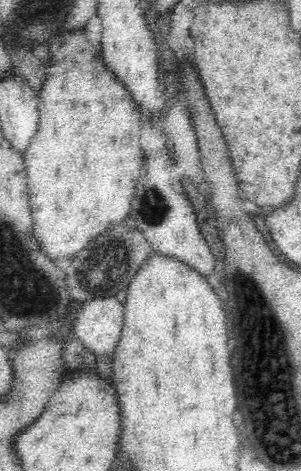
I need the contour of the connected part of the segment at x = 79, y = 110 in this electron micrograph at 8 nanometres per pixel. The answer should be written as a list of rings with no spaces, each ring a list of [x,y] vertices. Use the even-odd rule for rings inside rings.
[[[82,29],[61,34],[49,40],[49,50],[53,61],[52,65],[47,66],[47,79],[44,81],[42,90],[39,94],[39,121],[37,133],[30,141],[30,146],[26,149],[23,161],[26,167],[27,185],[29,190],[29,203],[33,221],[33,236],[39,244],[39,249],[46,254],[48,260],[55,265],[58,260],[74,260],[80,252],[84,252],[94,240],[98,240],[98,236],[104,236],[106,232],[110,232],[110,228],[114,225],[126,224],[127,216],[130,215],[131,202],[134,191],[143,173],[142,149],[140,149],[140,131],[142,130],[143,114],[140,113],[138,105],[134,103],[134,99],[130,99],[130,93],[126,91],[126,87],[122,86],[122,82],[116,79],[116,75],[106,69],[102,58],[94,60],[94,48],[88,39],[84,37]]]

